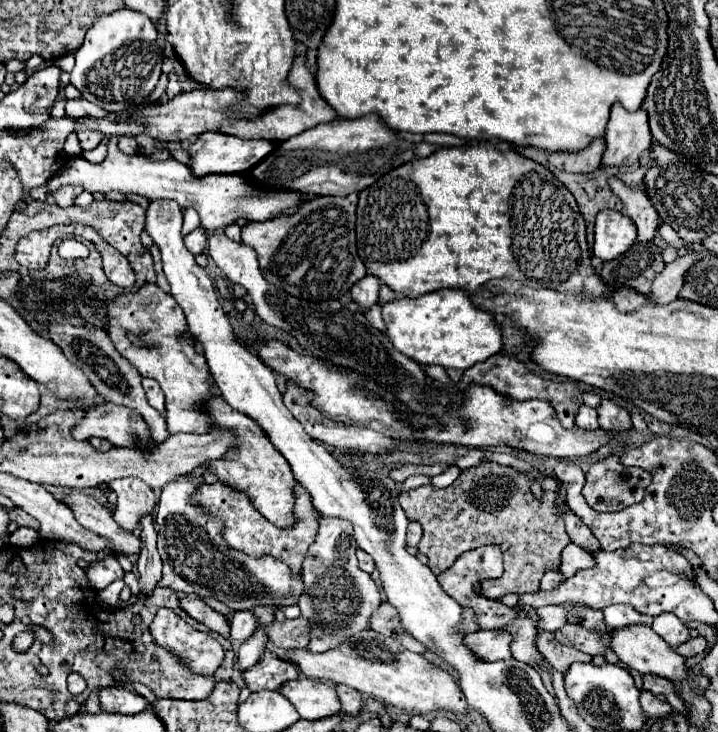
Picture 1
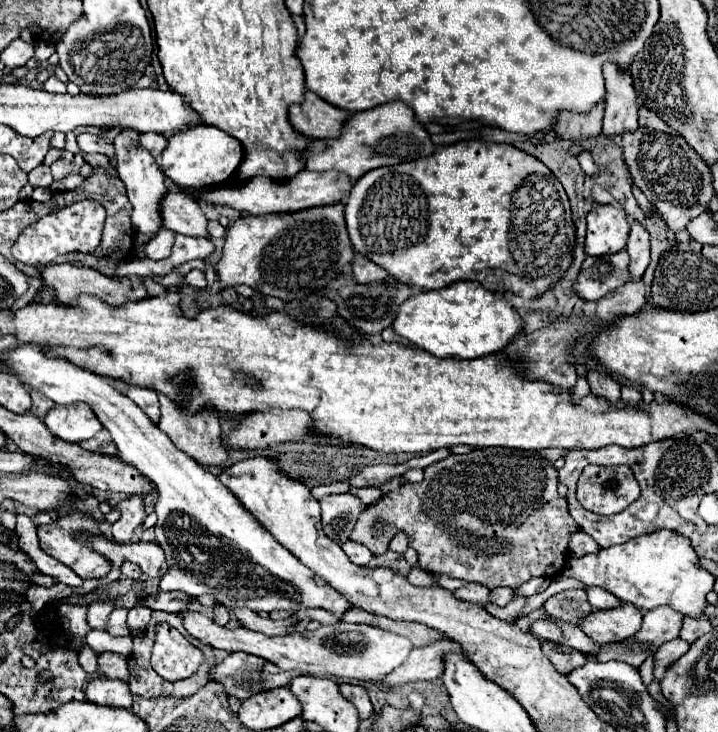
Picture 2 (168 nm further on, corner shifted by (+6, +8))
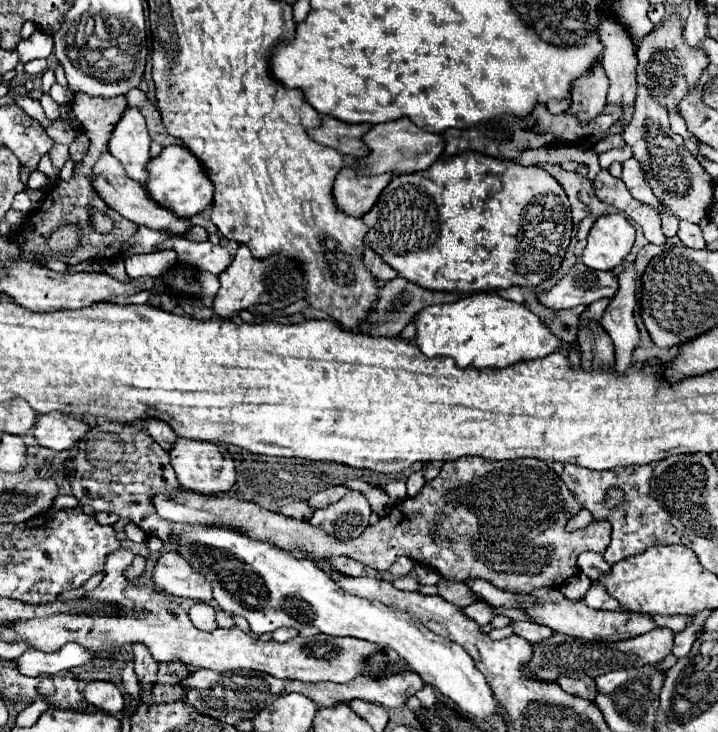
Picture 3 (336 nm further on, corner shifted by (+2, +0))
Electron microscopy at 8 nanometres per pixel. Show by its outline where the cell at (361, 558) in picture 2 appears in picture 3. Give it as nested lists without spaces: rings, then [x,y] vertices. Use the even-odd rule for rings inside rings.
[[[333,557],[333,559],[329,559],[329,565],[339,575],[347,575],[347,577],[359,577],[365,569],[365,565],[353,561],[353,559],[345,559],[345,557]]]

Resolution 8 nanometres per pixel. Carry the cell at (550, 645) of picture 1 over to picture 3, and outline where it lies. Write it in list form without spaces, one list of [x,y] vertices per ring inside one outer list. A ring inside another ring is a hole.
[[[585,677],[585,679],[561,679],[559,683],[567,693],[571,695],[577,695],[581,699],[589,699],[589,701],[595,701],[597,697],[597,687],[595,687],[595,681]]]

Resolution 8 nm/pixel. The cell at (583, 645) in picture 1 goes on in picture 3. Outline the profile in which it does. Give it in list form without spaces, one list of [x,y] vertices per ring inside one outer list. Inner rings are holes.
[[[513,621],[513,633],[521,635],[529,643],[539,643],[541,639],[549,637],[549,633],[553,633],[553,631],[549,631],[549,627],[541,627],[531,621]]]

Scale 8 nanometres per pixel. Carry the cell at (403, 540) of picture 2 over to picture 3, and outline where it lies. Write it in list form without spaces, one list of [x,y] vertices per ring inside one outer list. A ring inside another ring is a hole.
[[[397,557],[397,561],[389,567],[389,573],[393,577],[405,577],[411,573],[411,569],[415,567],[415,561],[409,557]]]

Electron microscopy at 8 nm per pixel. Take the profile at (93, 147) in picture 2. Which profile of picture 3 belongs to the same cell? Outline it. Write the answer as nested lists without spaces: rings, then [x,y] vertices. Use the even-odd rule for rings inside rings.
[[[105,151],[97,163],[93,165],[93,171],[91,171],[91,185],[93,189],[97,191],[97,195],[105,201],[105,205],[113,211],[117,211],[119,215],[123,215],[125,219],[131,219],[133,223],[137,225],[145,225],[145,227],[153,227],[155,231],[157,229],[169,229],[173,231],[175,235],[179,235],[181,231],[189,229],[191,223],[187,219],[181,219],[177,215],[173,215],[171,211],[163,211],[163,207],[157,207],[157,203],[151,203],[151,199],[147,197],[147,191],[143,189],[141,183],[137,183],[135,179],[127,177],[123,165],[109,153]]]

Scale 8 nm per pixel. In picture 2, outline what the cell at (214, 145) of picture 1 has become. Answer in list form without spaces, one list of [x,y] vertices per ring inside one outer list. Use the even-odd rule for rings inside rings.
[[[195,125],[169,137],[169,147],[163,151],[161,169],[177,183],[177,187],[205,187],[207,183],[225,183],[243,163],[243,145],[225,131],[209,125]]]

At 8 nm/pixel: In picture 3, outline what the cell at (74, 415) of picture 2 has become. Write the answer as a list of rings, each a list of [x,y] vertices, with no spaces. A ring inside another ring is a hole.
[[[51,411],[47,415],[39,415],[33,437],[39,447],[65,451],[75,447],[79,439],[87,435],[87,431],[89,431],[89,425],[85,425],[83,421],[63,415],[61,411]]]

